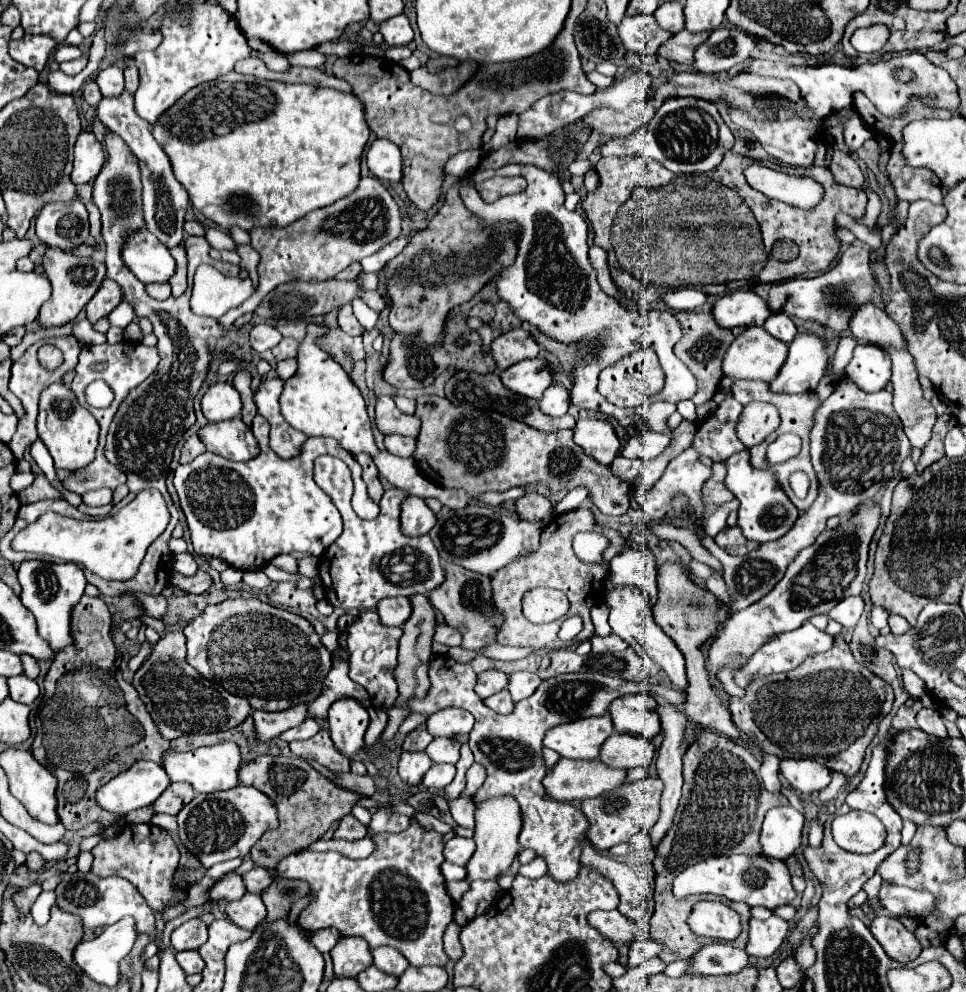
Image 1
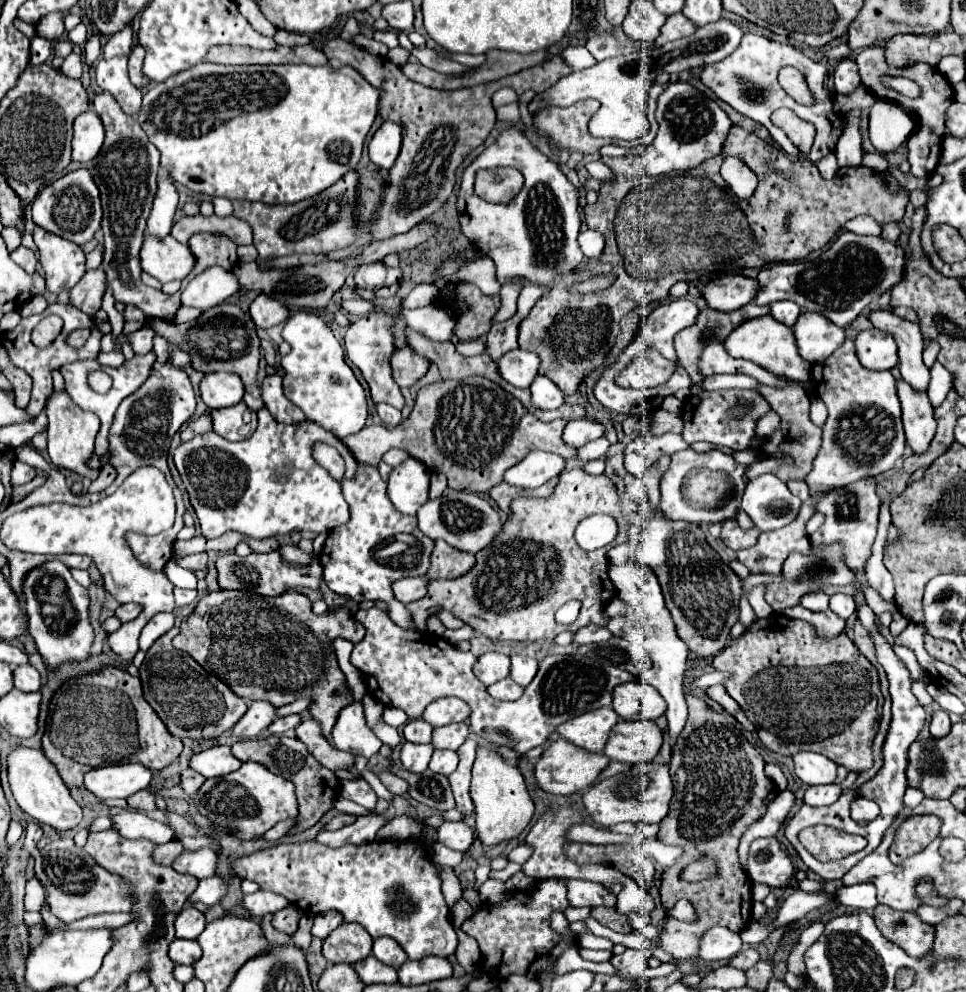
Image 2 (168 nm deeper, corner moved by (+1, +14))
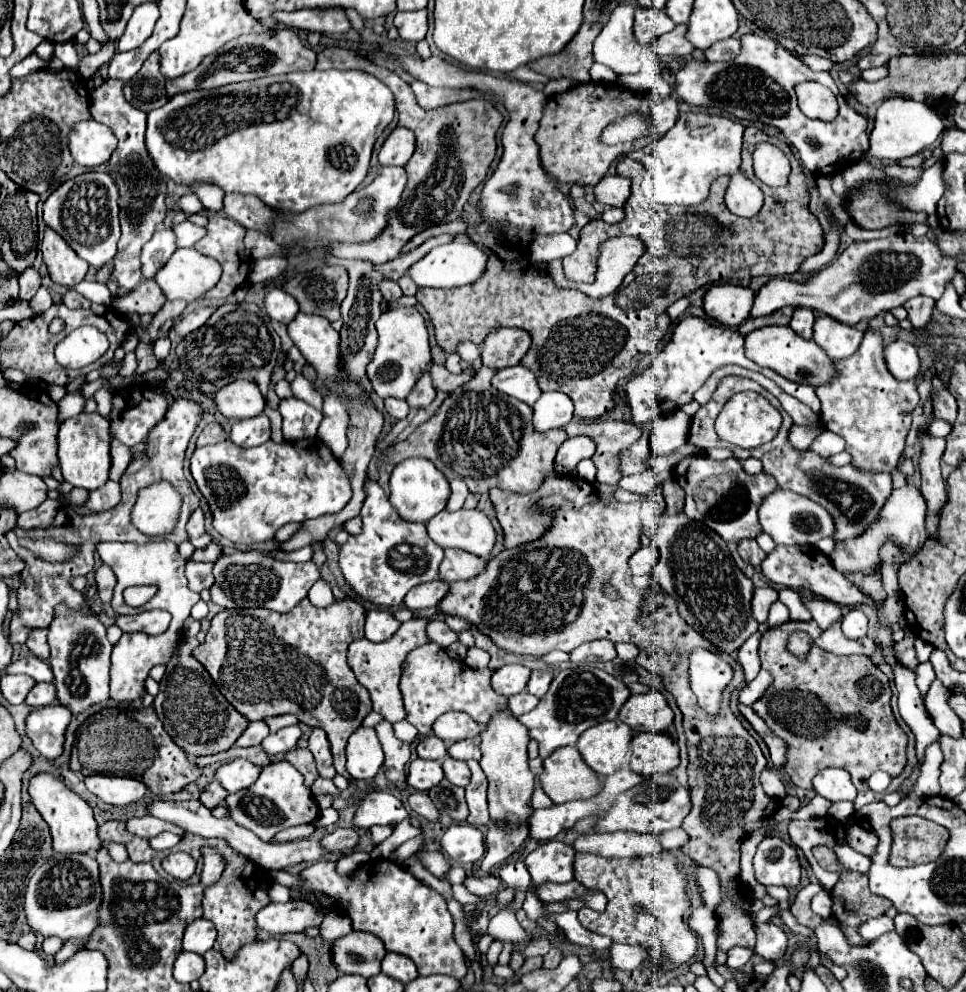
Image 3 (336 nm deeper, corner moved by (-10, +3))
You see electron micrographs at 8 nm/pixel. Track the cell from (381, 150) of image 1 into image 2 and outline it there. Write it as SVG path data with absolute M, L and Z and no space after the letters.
M384 122L376 134L372 136L370 144L368 144L368 152L370 152L370 160L384 168L390 170L394 160L398 158L400 152L400 144L402 144L402 128L400 124L394 122Z

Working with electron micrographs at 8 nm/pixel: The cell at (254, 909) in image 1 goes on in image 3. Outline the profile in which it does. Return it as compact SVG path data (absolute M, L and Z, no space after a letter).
M307 901L269 903L257 913L257 925L273 935L279 933L301 933L307 927L319 927L323 913Z

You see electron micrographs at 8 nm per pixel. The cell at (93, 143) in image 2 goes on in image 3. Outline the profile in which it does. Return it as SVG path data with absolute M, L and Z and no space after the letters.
M93 119L81 121L69 133L69 149L73 159L83 167L99 167L109 161L117 147L117 137L109 127Z

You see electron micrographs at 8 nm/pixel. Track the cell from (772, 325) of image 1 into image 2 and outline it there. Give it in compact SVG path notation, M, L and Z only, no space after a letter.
M792 300L774 302L774 304L770 304L770 308L772 308L770 314L772 314L778 322L782 322L782 324L786 324L786 326L794 326L794 322L796 322L796 318L798 318L798 314L800 314L800 306L794 304Z

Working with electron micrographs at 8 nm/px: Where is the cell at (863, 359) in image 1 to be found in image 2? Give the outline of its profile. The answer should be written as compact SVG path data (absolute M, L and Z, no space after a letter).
M878 328L860 332L854 344L862 366L868 370L890 370L898 364L896 340Z

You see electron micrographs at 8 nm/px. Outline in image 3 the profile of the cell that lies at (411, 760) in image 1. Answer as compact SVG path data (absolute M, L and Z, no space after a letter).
M413 759L409 765L409 777L407 783L417 791L429 791L433 785L437 785L443 779L443 769L439 761L429 759Z

